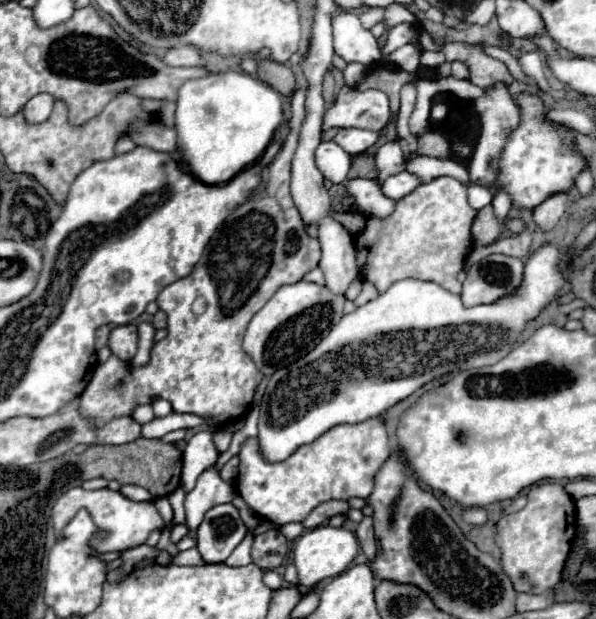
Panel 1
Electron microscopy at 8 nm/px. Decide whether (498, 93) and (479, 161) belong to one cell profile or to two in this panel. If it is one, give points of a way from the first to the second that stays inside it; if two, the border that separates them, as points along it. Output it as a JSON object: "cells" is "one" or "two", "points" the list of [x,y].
{"cells":"one","points":[[490,127]]}

